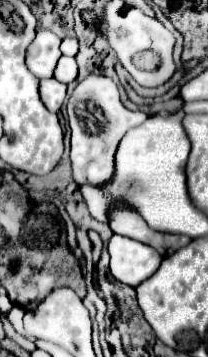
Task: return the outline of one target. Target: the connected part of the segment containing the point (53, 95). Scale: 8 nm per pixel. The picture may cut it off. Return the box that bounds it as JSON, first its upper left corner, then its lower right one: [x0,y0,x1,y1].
[41,79,67,113]

